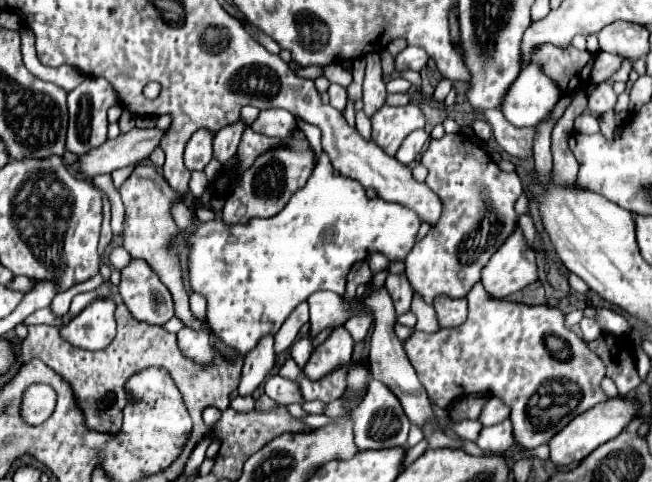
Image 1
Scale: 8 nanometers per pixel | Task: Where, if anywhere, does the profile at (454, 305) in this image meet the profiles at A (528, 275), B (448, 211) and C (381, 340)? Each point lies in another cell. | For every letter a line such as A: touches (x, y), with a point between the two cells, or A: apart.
A: apart
B: touches (448, 296)
C: apart

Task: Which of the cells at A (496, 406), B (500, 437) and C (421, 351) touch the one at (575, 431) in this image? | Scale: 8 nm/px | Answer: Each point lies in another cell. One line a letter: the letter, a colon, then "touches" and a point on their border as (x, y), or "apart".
A: apart
B: apart
C: touches (576, 416)

